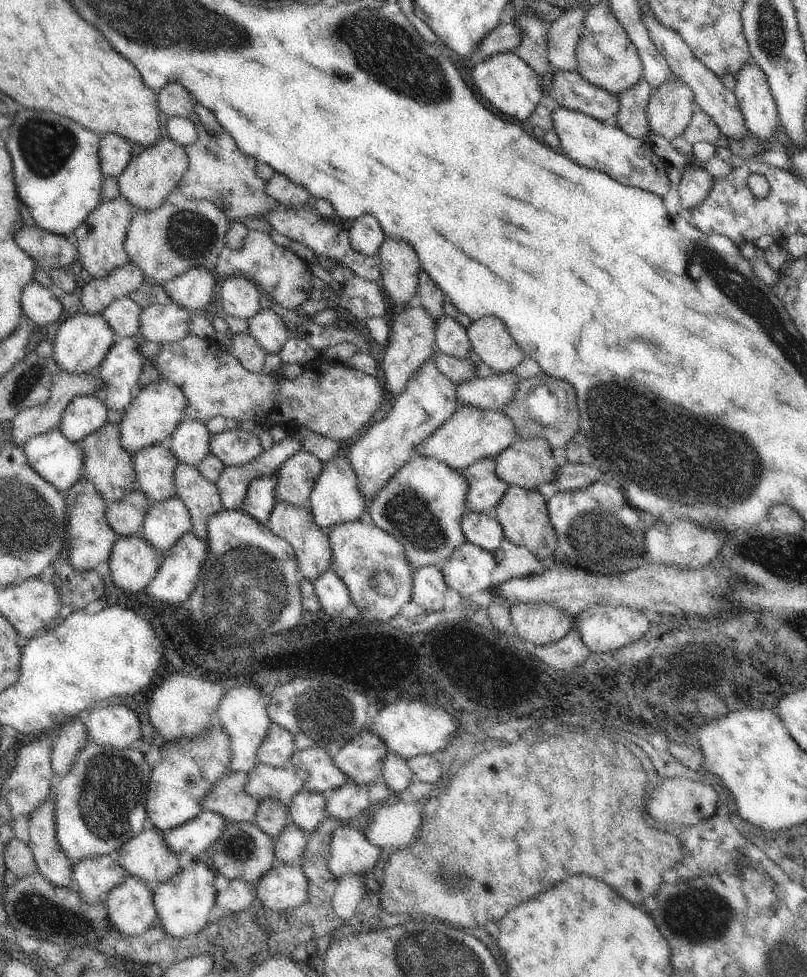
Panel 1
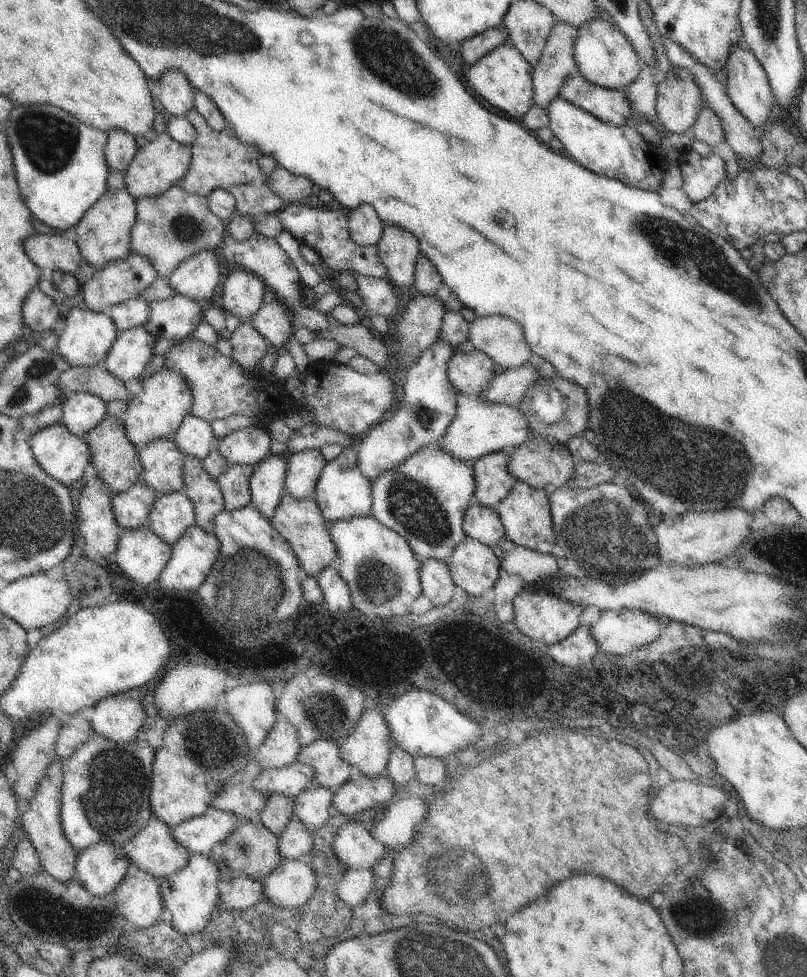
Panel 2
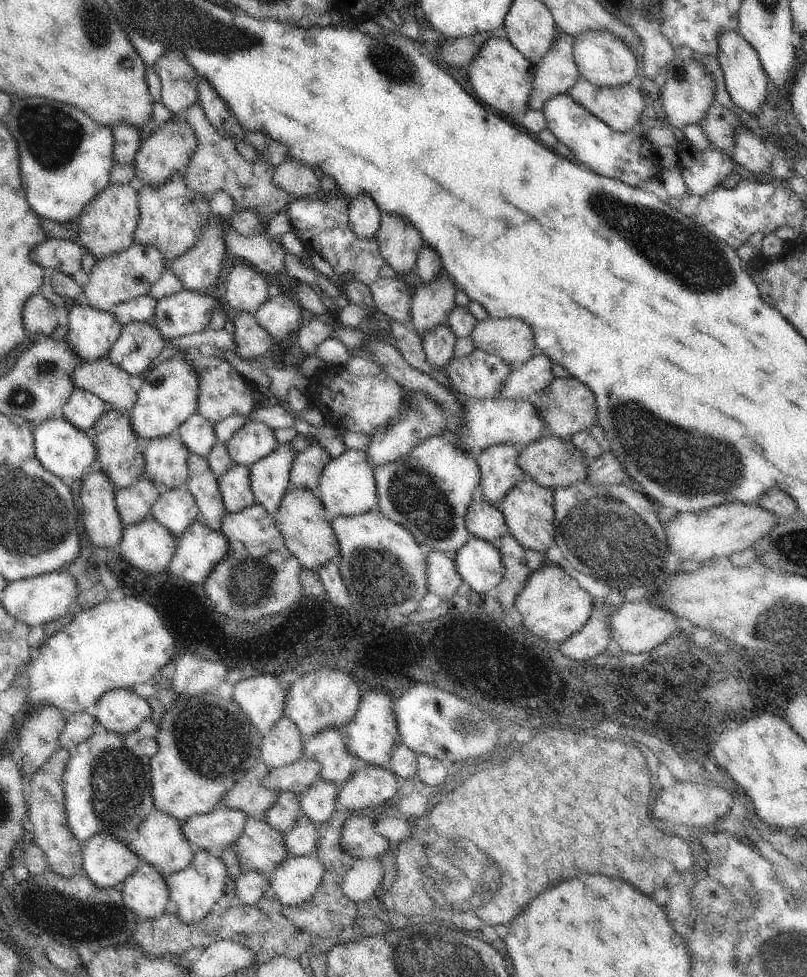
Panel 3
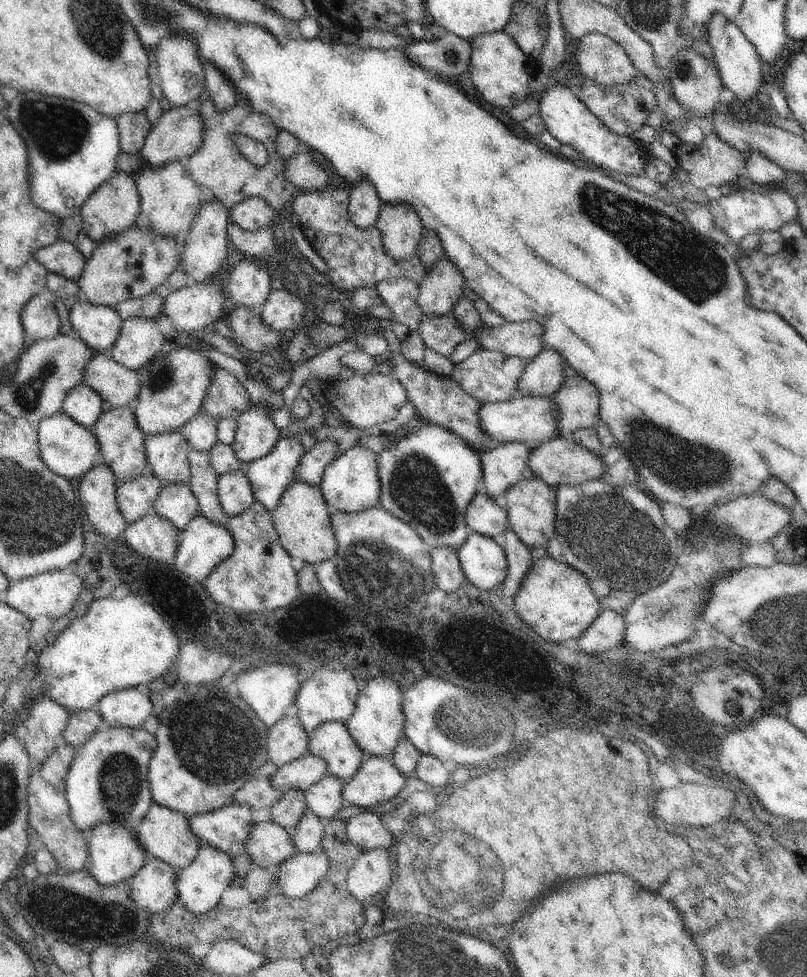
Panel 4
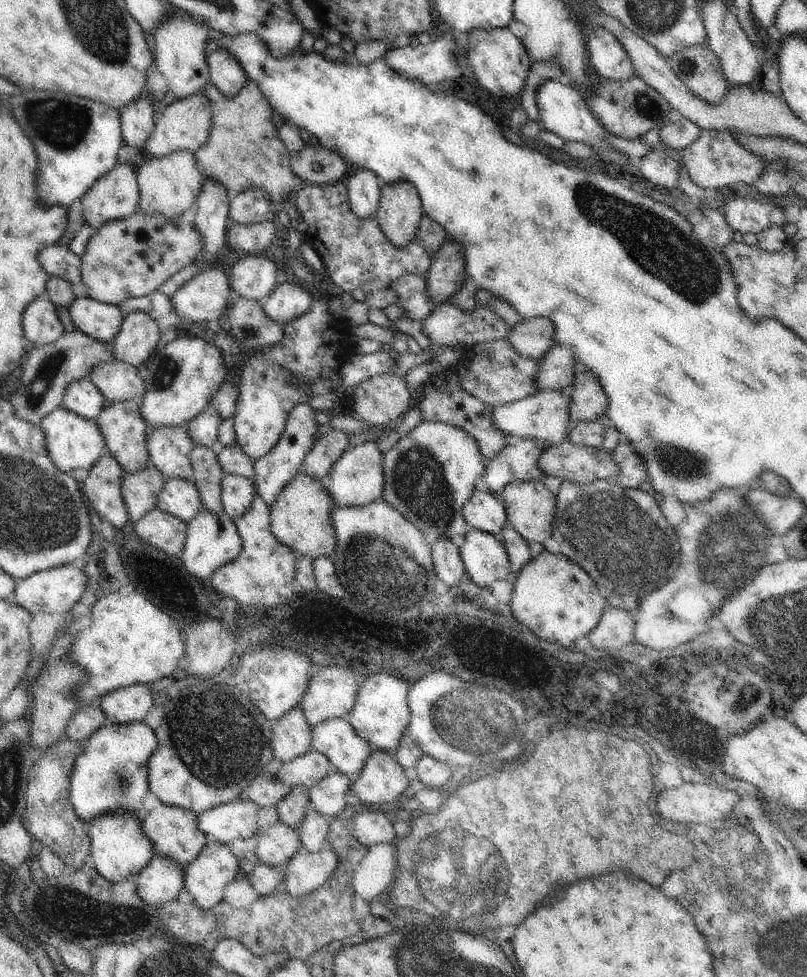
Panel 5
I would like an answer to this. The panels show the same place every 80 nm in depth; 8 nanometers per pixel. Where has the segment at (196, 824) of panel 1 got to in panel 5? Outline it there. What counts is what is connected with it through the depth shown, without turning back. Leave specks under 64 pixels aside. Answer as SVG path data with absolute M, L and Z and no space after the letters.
M236 798L201 812L197 816L197 827L209 840L225 845L242 838L252 843L259 830L256 822L261 809L255 802Z

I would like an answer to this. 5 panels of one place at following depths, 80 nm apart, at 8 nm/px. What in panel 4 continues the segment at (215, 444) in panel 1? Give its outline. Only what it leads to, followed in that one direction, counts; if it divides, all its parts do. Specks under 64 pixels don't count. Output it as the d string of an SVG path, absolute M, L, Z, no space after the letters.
M264 402L248 406L236 417L237 429L231 447L236 456L246 466L258 459L263 459L281 437L281 429L270 419L270 411Z

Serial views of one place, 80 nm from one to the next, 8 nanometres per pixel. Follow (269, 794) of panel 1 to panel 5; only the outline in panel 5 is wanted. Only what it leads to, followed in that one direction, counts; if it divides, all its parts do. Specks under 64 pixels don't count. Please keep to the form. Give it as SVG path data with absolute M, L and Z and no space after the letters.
M311 748L306 754L282 763L277 777L289 787L302 785L311 789L331 772L332 766L328 757Z

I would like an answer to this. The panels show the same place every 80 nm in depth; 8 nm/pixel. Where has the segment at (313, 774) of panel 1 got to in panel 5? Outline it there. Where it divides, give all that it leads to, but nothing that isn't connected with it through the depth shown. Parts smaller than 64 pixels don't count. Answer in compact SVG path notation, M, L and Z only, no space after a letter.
M332 717L313 728L311 748L328 757L333 772L357 777L373 753L371 744L361 737L348 717Z

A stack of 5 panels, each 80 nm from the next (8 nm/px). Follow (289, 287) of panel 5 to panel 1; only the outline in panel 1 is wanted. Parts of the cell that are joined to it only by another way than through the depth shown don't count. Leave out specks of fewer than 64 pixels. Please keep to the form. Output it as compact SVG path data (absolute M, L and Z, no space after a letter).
M260 309L260 312L248 321L247 331L267 350L267 353L279 353L293 334L284 320L273 309Z

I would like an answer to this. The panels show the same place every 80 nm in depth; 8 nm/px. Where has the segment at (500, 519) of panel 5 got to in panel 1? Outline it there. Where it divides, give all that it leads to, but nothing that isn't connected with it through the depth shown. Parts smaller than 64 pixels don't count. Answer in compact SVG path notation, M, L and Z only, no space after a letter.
M467 508L461 520L465 537L487 551L495 551L501 543L503 530L493 513L479 513Z

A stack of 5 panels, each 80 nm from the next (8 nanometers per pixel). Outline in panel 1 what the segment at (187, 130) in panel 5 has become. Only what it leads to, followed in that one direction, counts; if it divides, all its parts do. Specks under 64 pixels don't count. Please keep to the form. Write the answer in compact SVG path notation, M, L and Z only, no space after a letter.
M160 137L156 144L144 149L131 158L124 172L119 176L121 195L124 196L136 210L155 211L177 189L181 178L188 170L189 156L183 146L170 137Z

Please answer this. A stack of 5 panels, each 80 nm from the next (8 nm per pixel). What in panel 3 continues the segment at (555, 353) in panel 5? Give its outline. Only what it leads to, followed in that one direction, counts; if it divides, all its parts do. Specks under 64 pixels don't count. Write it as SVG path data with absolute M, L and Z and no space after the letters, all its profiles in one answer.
M542 352L532 357L522 368L515 371L506 381L499 395L502 399L524 400L532 395L546 392L555 377L552 374L553 362Z

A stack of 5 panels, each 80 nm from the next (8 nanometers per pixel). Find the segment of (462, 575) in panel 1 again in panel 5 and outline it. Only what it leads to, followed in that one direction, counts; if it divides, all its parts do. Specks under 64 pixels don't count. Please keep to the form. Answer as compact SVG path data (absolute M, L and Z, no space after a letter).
M473 528L460 547L467 574L476 584L492 587L495 580L509 578L511 564L500 537Z

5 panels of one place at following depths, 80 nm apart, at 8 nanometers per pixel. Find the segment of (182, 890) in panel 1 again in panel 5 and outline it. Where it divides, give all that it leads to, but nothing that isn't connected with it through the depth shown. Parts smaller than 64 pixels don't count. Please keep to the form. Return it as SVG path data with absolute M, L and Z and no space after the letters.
M209 840L200 854L185 867L185 889L193 896L193 904L207 911L222 901L222 894L227 884L236 878L239 859L230 851L228 845L216 840Z

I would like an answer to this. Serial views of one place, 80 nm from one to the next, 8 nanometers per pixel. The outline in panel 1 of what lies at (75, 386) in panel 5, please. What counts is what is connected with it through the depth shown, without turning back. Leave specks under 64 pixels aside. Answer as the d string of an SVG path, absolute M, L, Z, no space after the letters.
M75 395L58 427L68 440L80 443L107 421L107 409L96 395Z

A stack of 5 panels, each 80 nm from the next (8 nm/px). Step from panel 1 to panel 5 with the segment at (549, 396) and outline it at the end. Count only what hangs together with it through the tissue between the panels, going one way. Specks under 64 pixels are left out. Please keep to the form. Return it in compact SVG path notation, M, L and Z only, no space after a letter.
M590 369L576 374L572 388L567 391L572 399L569 410L570 430L579 422L596 420L607 411L607 392Z

